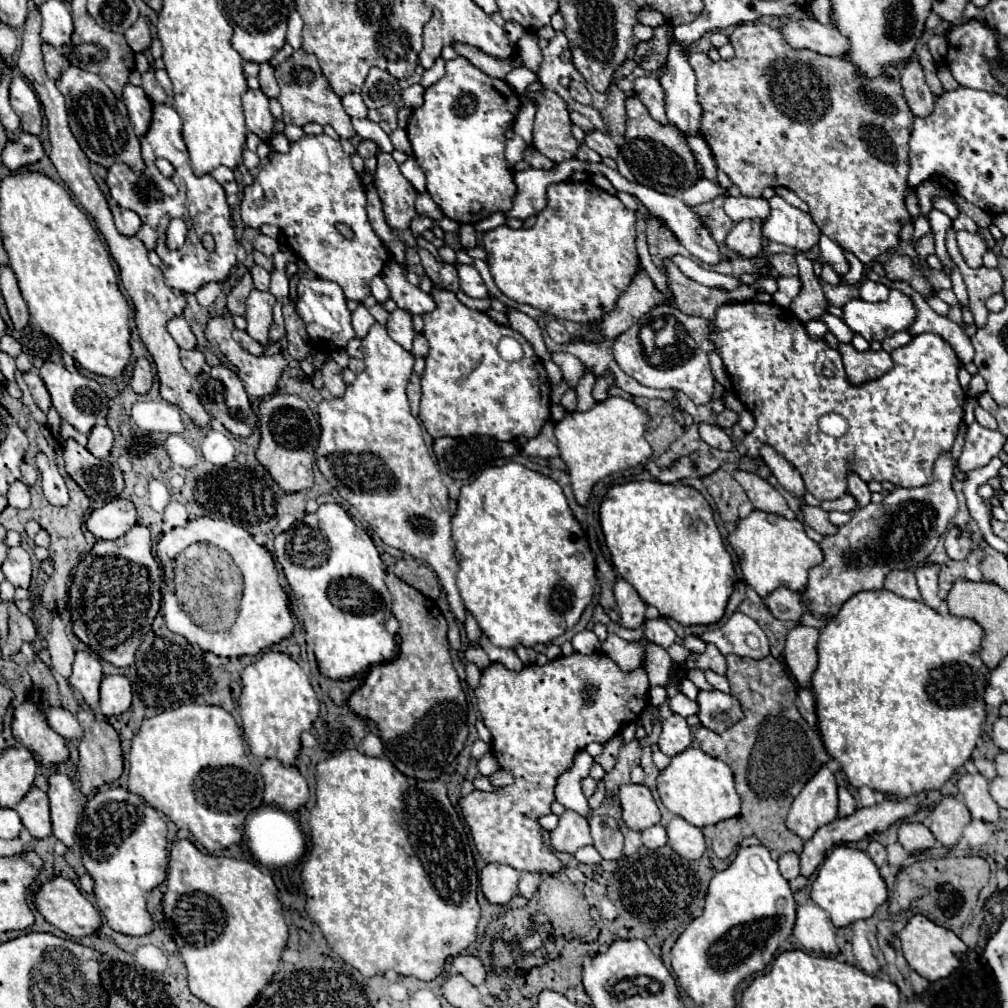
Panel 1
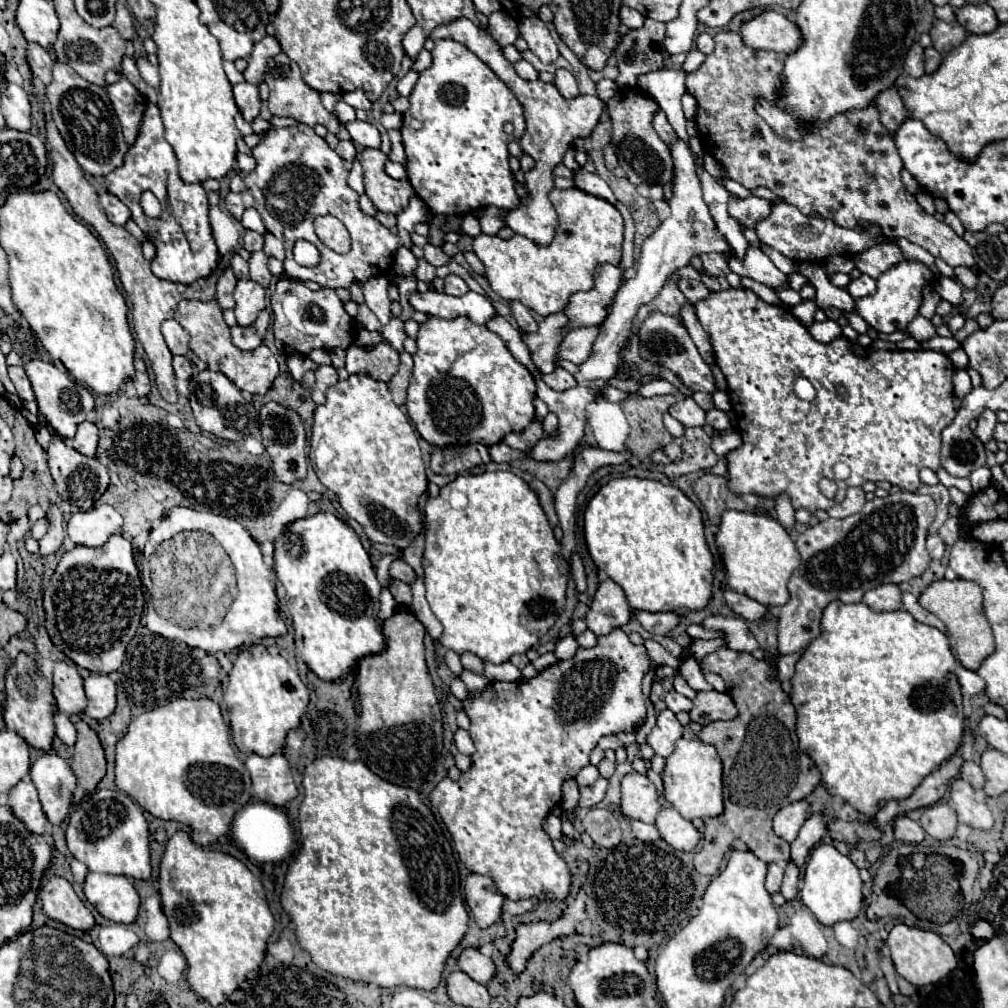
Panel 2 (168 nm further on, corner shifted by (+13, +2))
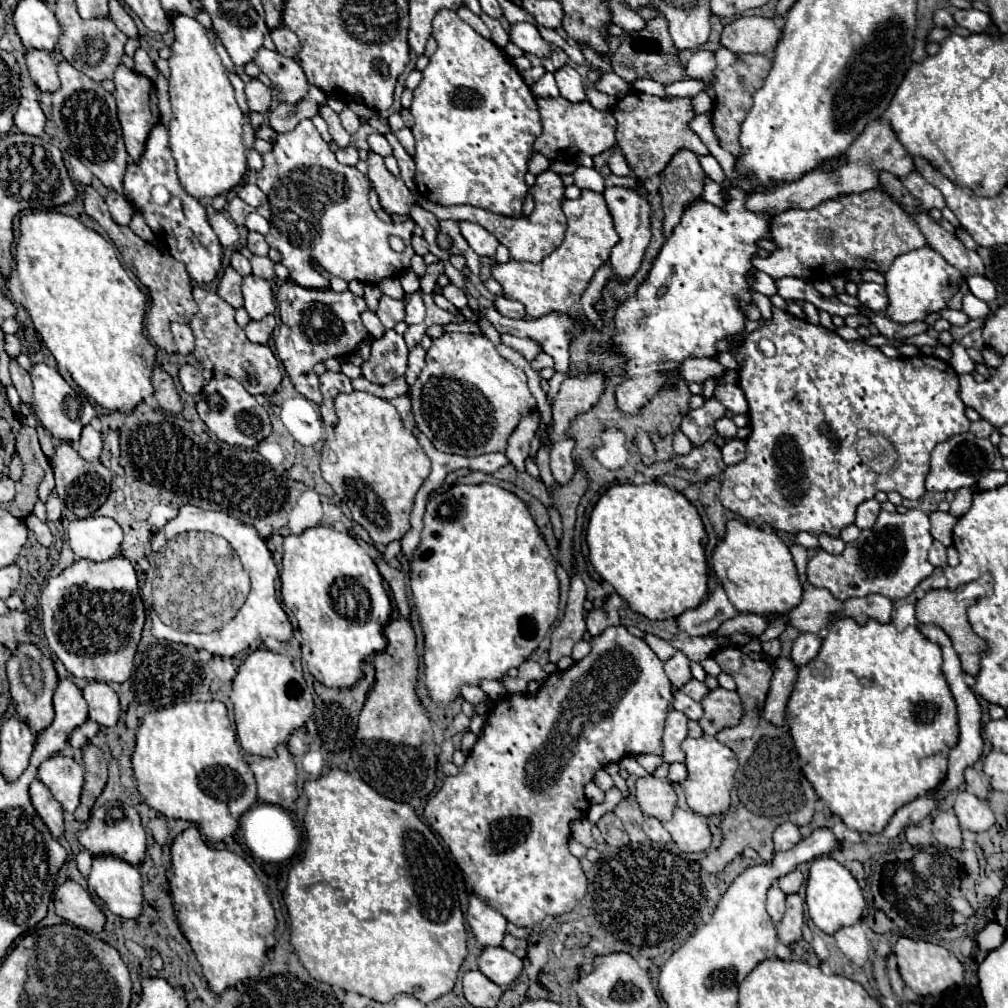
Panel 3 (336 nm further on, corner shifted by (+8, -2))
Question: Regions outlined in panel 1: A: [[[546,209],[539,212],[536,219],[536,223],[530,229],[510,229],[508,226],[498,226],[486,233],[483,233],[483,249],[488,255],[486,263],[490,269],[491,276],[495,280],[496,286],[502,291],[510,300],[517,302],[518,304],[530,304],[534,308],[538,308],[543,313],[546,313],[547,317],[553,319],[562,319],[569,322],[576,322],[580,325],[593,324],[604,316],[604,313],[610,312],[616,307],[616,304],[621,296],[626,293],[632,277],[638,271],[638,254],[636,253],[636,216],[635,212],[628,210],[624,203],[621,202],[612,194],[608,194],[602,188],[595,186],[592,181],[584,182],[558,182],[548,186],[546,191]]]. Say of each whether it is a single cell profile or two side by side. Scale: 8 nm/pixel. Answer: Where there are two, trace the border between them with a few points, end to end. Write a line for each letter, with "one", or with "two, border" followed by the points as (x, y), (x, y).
A: one

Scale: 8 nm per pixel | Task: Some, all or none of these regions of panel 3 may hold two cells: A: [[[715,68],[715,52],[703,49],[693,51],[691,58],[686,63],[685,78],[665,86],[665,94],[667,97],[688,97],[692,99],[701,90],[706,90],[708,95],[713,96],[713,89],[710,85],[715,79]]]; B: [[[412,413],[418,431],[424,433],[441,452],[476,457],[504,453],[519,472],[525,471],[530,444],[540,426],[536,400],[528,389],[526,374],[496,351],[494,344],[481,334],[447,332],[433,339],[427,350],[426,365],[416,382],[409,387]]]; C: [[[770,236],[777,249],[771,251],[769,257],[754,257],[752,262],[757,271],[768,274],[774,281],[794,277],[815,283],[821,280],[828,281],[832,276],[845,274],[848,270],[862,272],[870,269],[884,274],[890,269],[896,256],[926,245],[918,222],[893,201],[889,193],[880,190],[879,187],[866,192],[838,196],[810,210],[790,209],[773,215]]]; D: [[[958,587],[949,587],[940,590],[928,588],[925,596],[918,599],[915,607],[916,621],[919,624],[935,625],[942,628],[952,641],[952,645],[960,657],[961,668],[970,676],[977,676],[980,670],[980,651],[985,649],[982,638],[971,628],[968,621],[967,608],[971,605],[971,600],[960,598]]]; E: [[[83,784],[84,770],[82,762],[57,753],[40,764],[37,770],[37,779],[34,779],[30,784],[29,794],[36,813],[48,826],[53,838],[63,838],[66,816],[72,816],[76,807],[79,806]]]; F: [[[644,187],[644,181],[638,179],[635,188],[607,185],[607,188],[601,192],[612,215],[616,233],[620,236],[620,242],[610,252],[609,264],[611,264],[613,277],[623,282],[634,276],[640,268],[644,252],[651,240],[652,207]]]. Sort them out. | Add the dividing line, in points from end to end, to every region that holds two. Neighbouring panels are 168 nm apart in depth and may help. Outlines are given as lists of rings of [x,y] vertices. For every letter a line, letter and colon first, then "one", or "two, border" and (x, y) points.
A: two, border (685, 77), (700, 79), (709, 86)
B: two, border (534, 408), (519, 421), (511, 432), (506, 440), (504, 452)
C: one
D: one
E: two, border (37, 779), (49, 790), (66, 815)
F: one

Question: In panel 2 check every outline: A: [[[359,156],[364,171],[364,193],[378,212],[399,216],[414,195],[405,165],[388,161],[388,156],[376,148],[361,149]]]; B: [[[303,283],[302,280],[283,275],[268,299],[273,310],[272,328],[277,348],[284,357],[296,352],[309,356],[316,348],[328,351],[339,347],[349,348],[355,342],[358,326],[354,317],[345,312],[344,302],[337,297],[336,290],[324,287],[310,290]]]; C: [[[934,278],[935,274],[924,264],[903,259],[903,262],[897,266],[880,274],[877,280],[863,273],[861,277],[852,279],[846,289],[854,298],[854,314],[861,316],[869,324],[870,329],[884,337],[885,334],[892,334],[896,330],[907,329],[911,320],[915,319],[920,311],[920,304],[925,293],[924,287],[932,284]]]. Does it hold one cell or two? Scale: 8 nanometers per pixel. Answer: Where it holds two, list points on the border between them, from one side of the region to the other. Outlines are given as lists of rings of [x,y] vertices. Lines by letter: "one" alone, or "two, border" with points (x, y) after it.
A: two, border (388, 161), (384, 165), (384, 171), (396, 179), (406, 179)
B: one
C: two, border (876, 280), (873, 293), (854, 300)

